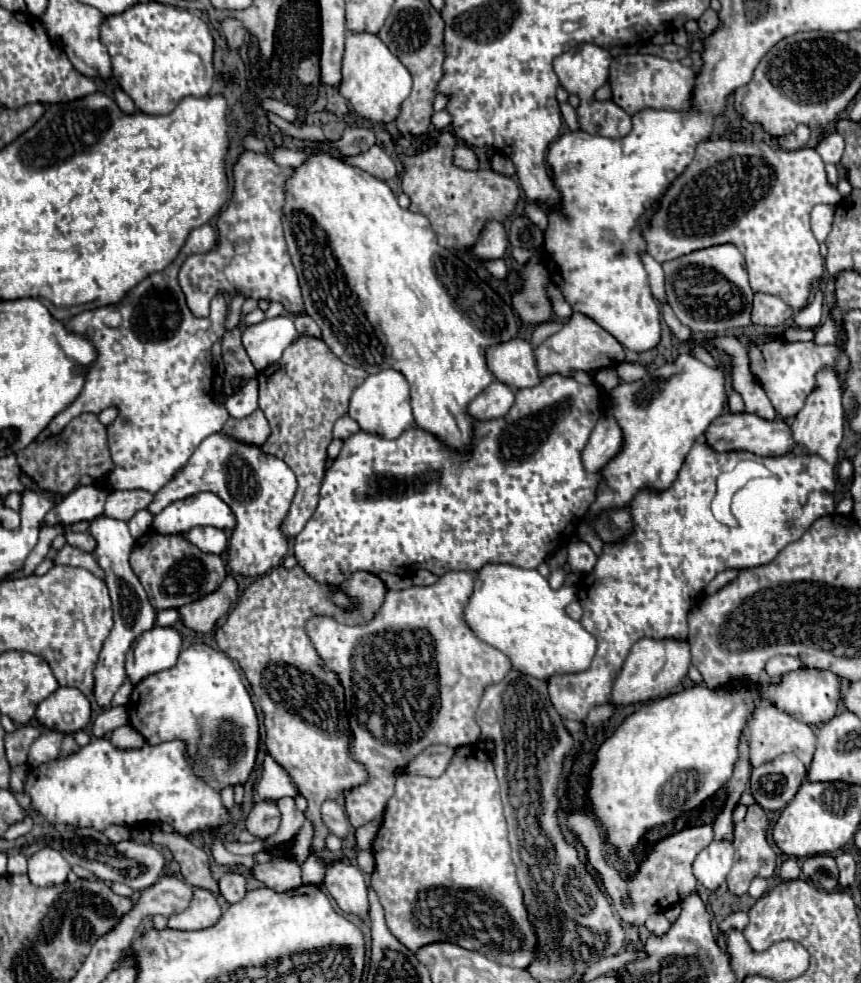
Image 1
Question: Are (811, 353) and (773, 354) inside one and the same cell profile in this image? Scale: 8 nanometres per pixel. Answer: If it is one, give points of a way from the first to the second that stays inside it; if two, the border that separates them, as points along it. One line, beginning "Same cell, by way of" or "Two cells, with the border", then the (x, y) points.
Same cell, by way of (792, 350)

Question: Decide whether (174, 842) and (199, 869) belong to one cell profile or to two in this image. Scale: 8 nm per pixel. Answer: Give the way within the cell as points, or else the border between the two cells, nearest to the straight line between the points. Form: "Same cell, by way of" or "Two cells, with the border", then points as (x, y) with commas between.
Same cell, by way of (193, 851)

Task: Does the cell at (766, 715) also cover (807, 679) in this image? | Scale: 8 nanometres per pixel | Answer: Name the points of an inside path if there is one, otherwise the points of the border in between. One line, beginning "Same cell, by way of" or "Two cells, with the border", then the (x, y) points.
Two cells, with the border (767, 702), (777, 705), (779, 710), (790, 714), (793, 718), (797, 718), (797, 720), (815, 727)

